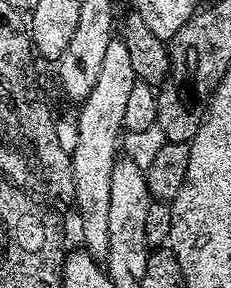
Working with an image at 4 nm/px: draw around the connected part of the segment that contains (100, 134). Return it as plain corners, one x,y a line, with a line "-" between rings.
114,38
110,41
97,83
79,107
80,114
76,116
78,143
70,153
74,181
73,201
82,212
83,245
94,256
105,255
110,249
108,207
112,168
118,159
116,144
125,127
128,98
136,81
129,45
118,40

